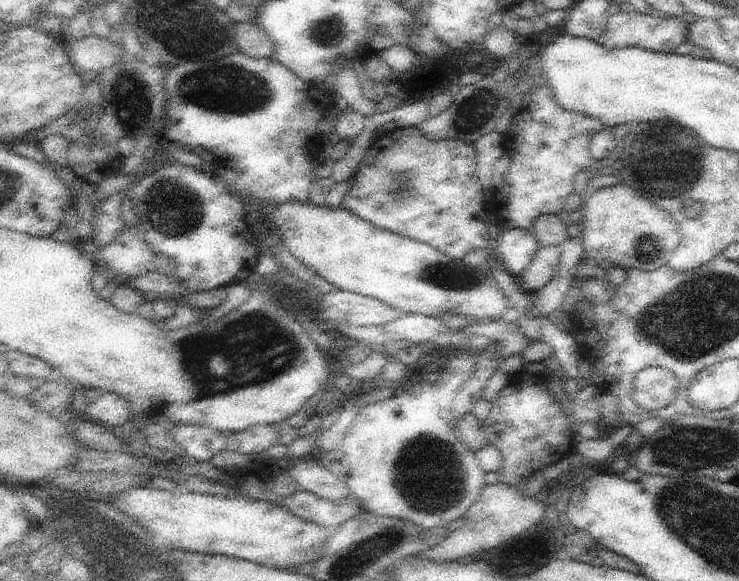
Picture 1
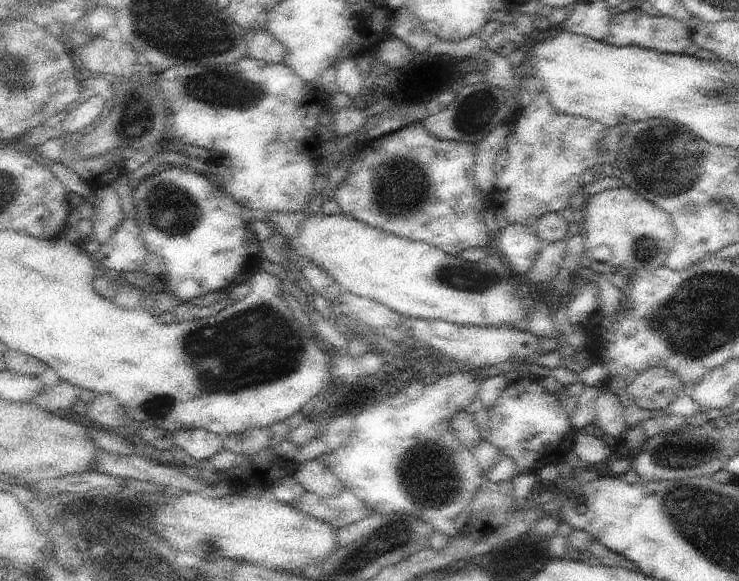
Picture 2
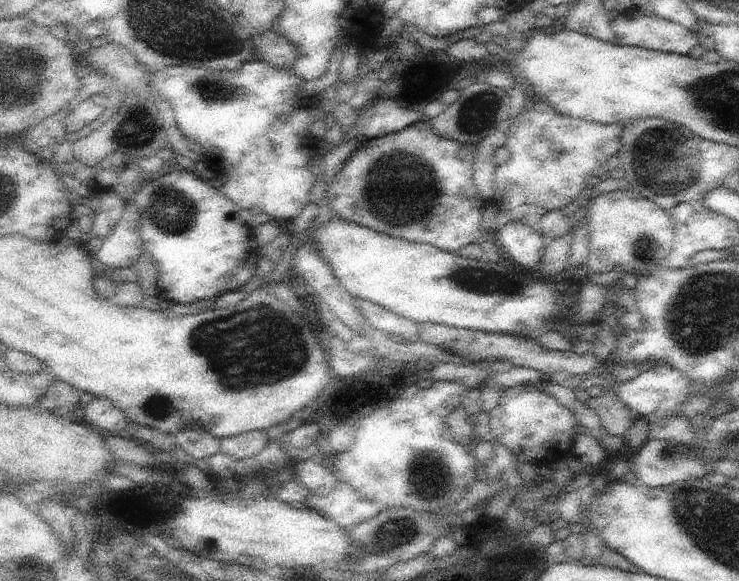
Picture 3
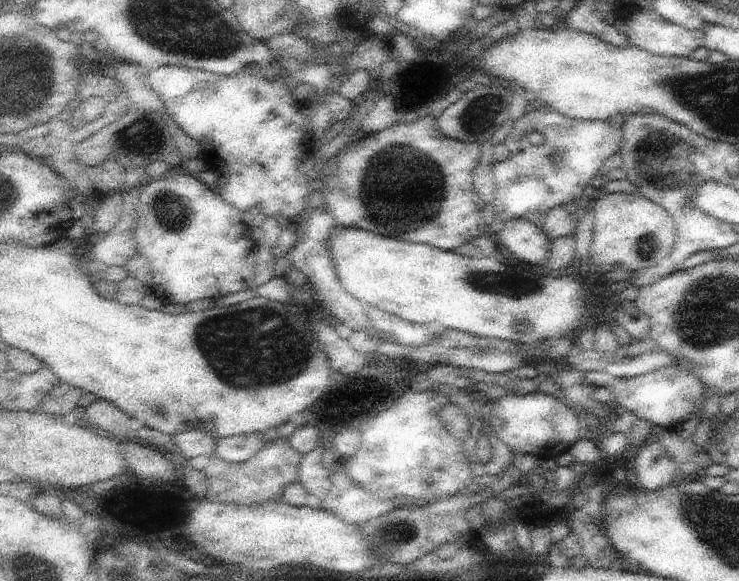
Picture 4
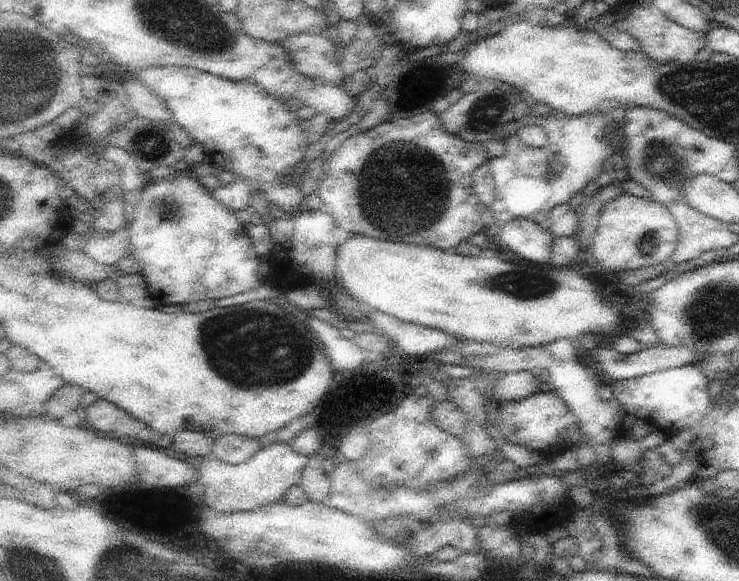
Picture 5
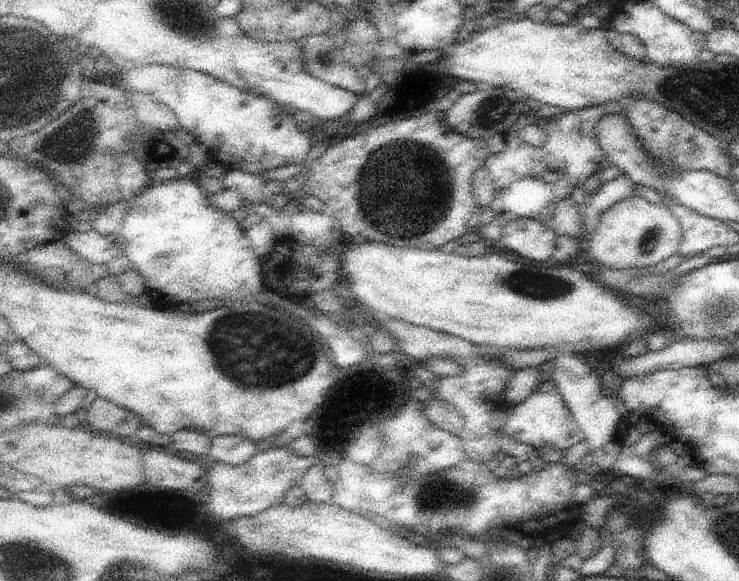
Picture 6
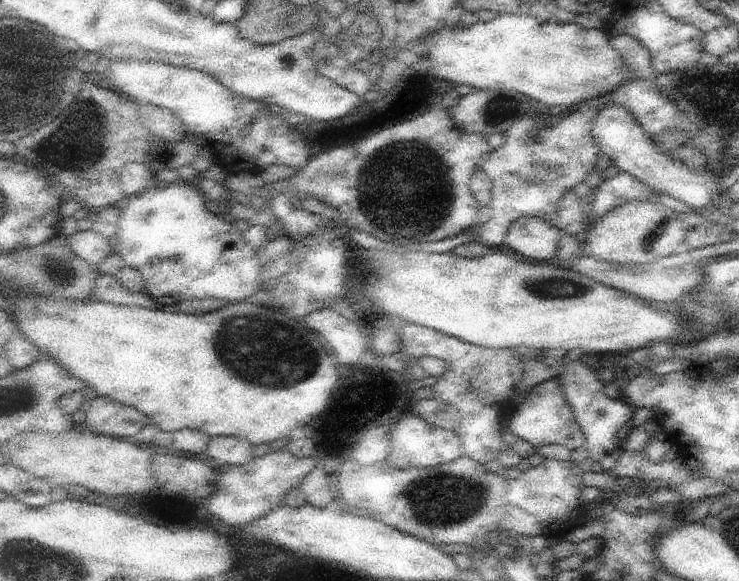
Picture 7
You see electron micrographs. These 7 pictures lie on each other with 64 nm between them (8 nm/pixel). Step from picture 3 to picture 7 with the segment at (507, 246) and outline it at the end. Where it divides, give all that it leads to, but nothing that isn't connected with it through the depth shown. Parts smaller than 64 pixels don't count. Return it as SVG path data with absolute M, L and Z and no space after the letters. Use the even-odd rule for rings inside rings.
M520 217L508 230L504 243L512 250L534 258L550 261L558 254L558 244L566 236L549 222L538 217Z

